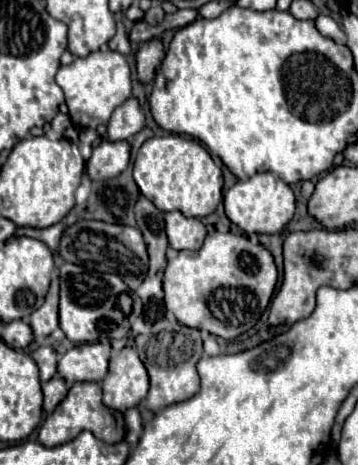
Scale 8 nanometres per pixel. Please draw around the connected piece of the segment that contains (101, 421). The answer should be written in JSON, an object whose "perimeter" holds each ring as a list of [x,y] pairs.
{"perimeter":[[[73,383],[73,387],[69,389],[67,397],[57,405],[57,409],[47,415],[45,423],[39,429],[39,443],[45,447],[57,447],[63,445],[67,441],[73,441],[81,431],[91,431],[93,435],[97,435],[97,439],[115,445],[119,441],[123,441],[123,415],[115,413],[113,409],[105,407],[101,401],[101,385],[99,383]]]}

